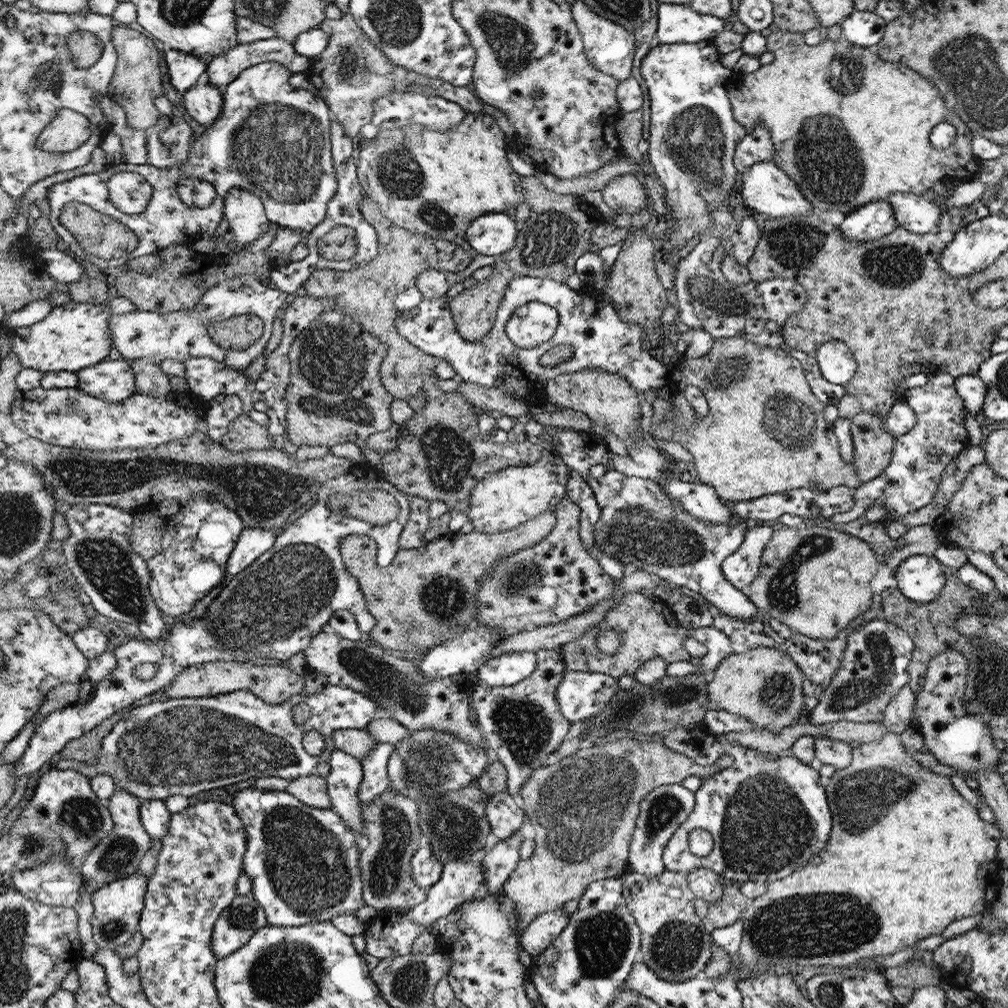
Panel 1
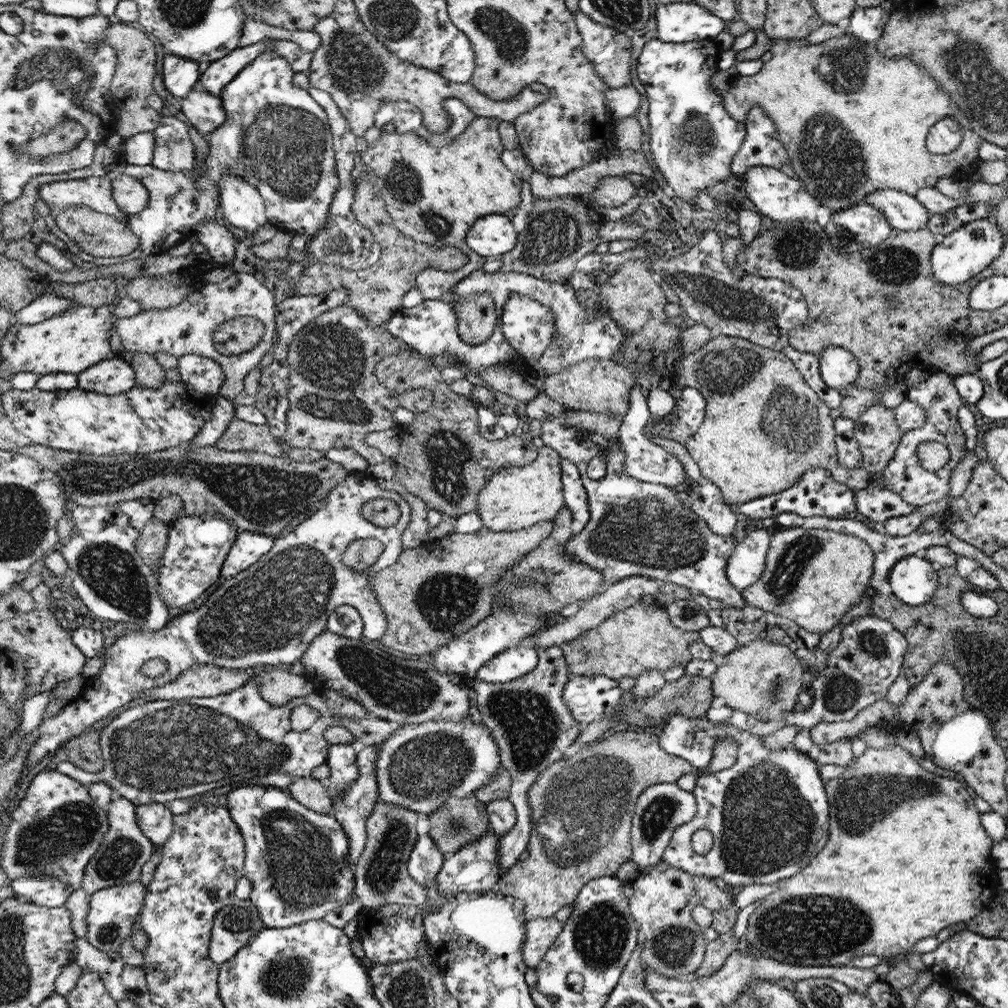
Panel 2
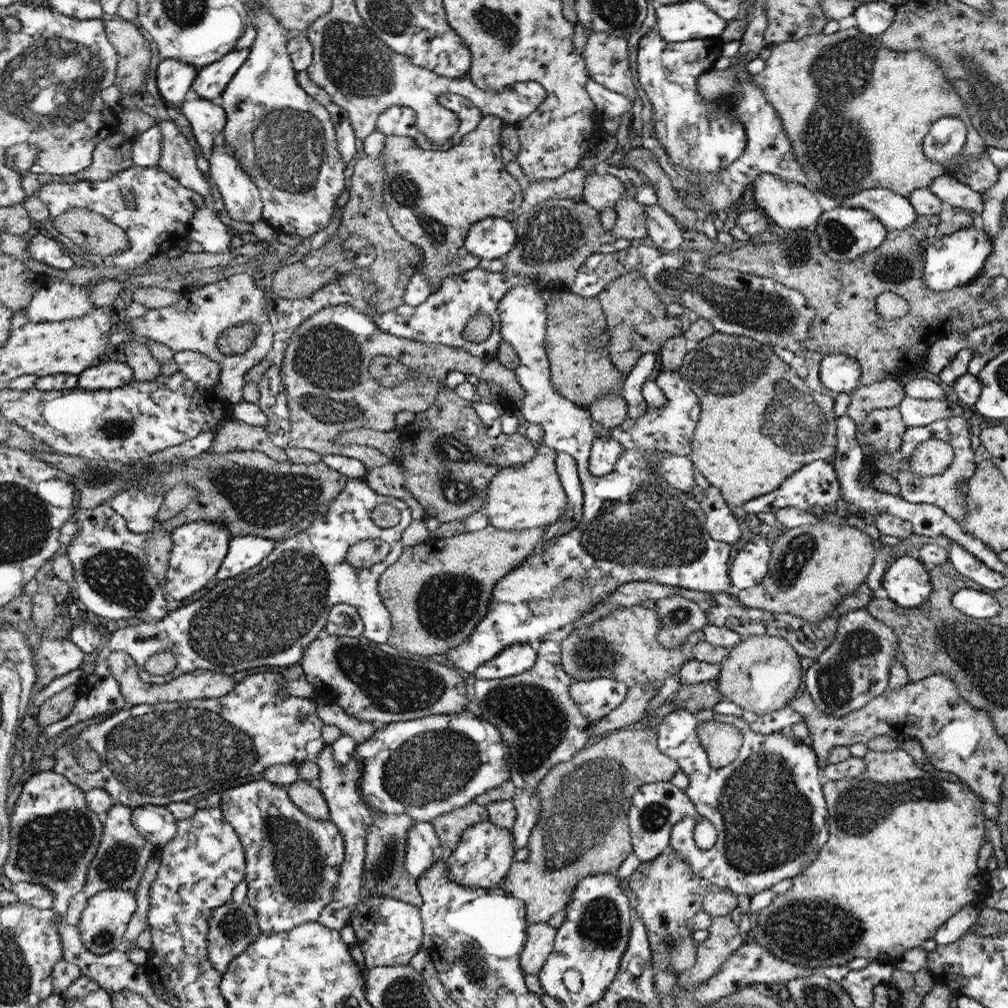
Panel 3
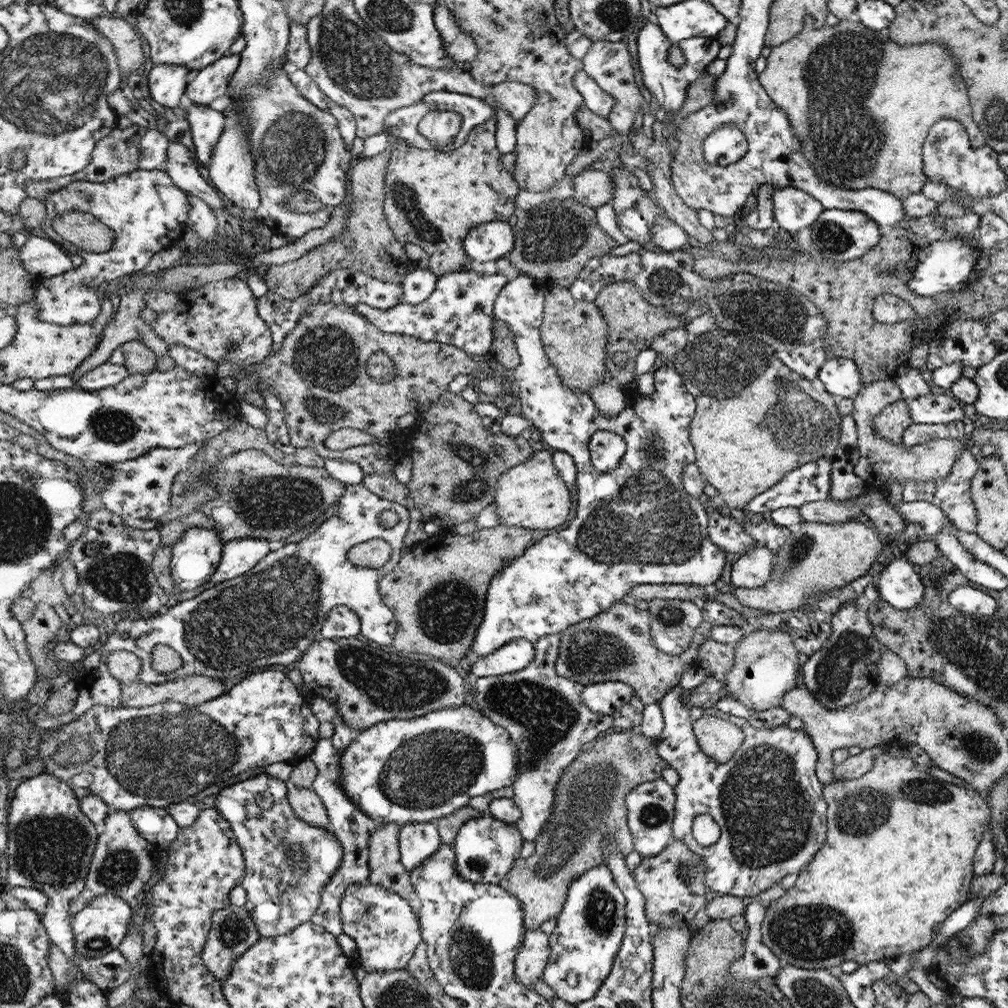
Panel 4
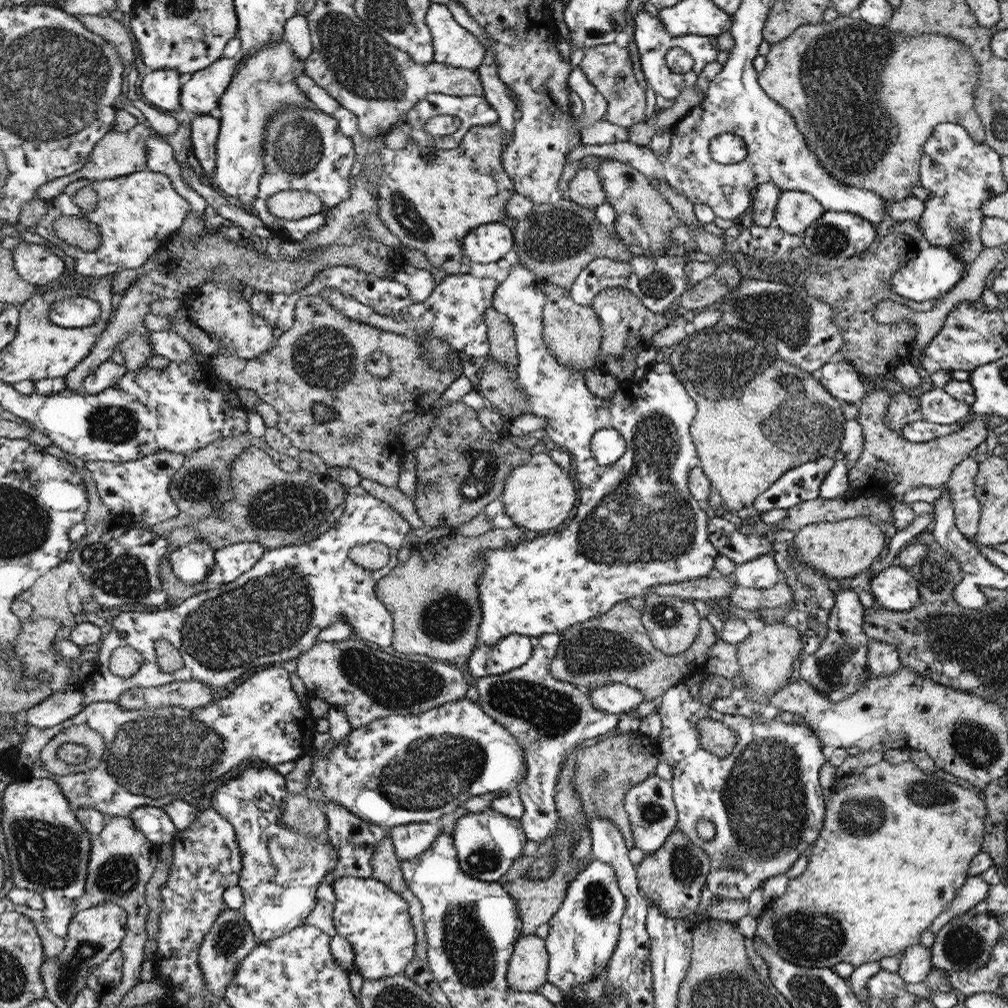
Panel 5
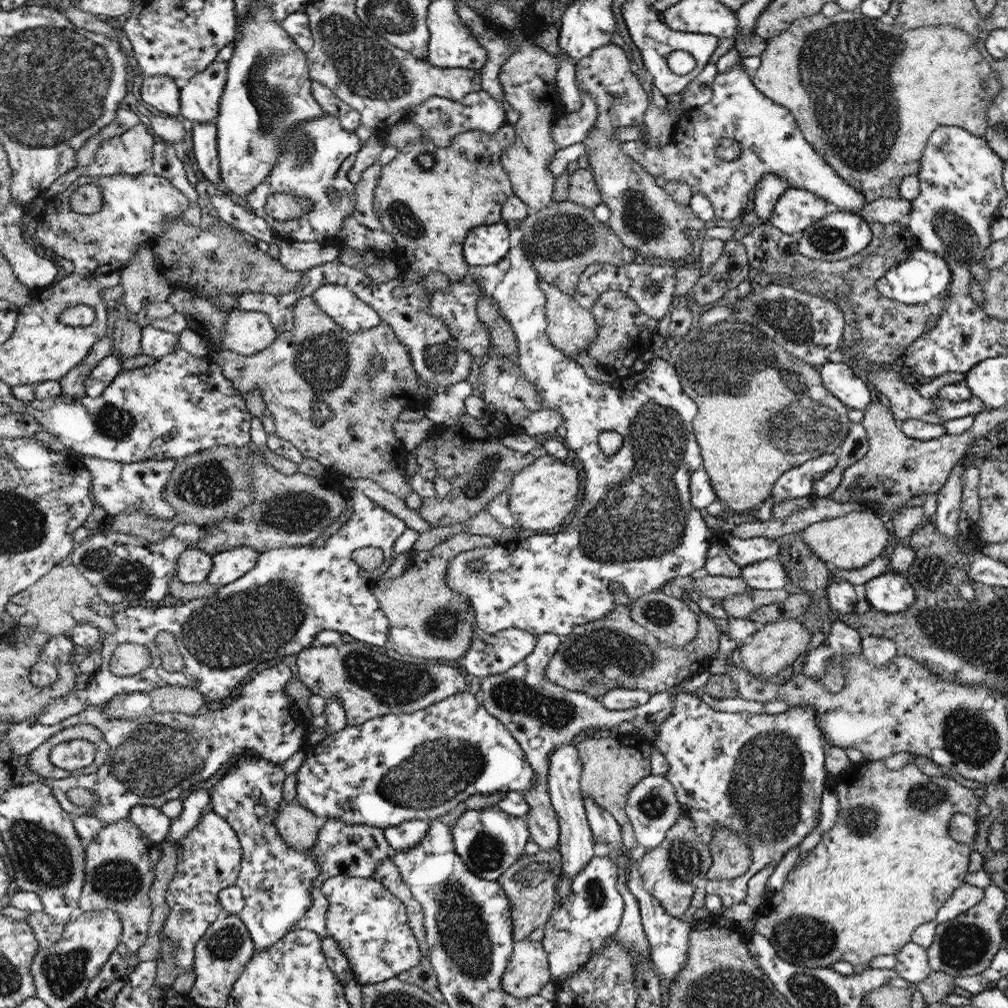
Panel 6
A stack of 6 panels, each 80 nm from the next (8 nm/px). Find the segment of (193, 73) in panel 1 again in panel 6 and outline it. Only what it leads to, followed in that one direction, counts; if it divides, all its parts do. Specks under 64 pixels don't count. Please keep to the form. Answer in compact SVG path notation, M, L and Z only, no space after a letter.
M168 75L145 78L142 93L145 102L161 114L176 117L182 112L182 89Z

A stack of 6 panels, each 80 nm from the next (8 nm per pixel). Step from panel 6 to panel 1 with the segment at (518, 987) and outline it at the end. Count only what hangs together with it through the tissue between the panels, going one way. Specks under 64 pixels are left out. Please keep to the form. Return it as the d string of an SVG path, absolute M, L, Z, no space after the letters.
M561 908L538 915L522 932L523 950L535 960L559 938L569 922L569 916Z

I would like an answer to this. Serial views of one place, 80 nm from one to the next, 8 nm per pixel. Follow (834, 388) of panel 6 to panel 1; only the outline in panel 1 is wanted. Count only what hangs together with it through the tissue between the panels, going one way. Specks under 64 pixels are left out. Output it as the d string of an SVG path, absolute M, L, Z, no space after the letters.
M830 340L822 344L815 354L822 376L834 385L851 382L858 369L858 361L848 349L847 344L839 340Z

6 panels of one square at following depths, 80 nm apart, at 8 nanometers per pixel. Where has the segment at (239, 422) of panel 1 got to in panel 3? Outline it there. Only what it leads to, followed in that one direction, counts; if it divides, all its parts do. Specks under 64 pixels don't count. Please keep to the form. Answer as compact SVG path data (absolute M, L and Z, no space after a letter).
M233 419L223 423L215 434L213 445L209 448L213 452L234 452L252 449L260 452L268 452L274 460L284 454L282 450L276 448L270 433L265 427L252 426L238 419Z

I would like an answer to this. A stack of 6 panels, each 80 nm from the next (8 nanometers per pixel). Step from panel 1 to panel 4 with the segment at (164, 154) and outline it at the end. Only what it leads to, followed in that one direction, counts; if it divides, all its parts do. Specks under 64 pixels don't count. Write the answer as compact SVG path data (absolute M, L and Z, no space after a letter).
M172 142L166 171L168 171L177 185L184 191L191 192L200 200L206 202L213 210L225 209L224 202L218 191L200 175L197 163L194 162L192 150L178 142Z

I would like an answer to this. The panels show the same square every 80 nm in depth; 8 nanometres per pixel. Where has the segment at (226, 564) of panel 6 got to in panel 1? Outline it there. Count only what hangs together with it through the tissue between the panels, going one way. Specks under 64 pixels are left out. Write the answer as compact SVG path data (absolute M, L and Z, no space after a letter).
M245 528L228 560L227 574L234 576L246 570L260 555L274 547L276 538L274 530Z

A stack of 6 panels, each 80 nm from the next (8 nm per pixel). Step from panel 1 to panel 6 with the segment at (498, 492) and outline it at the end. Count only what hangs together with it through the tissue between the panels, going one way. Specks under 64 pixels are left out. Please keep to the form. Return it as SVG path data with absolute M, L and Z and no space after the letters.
M537 451L535 462L516 472L509 488L511 492L510 510L524 530L542 533L552 530L570 516L572 508L577 506L580 474L572 463L561 461L546 453Z

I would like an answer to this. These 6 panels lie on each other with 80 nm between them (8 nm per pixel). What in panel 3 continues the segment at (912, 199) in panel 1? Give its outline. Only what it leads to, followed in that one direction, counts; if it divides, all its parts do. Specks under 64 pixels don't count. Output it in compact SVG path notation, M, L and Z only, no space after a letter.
M888 188L864 189L837 202L840 207L867 209L879 218L888 231L913 228L914 221L920 218L908 197Z

